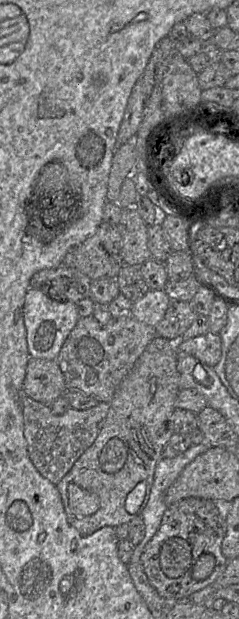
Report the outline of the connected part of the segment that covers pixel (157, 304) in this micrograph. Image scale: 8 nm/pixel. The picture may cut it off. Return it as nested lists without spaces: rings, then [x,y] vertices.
[[[148,290],[139,300],[132,303],[131,316],[149,326],[156,327],[164,318],[170,304],[164,290]]]

